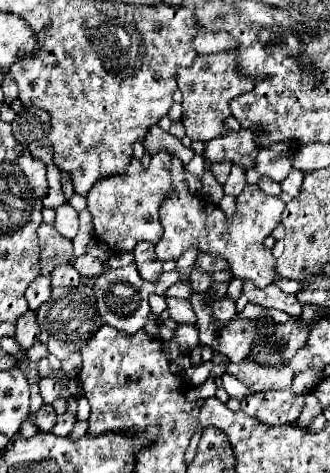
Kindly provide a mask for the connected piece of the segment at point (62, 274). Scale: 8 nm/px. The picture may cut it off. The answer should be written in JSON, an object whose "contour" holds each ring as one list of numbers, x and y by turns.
{"contour":[[57,266,51,274,51,286,77,286,79,274,73,266]]}

